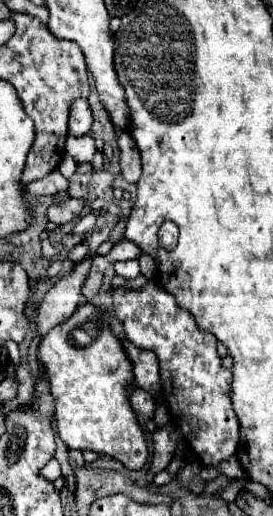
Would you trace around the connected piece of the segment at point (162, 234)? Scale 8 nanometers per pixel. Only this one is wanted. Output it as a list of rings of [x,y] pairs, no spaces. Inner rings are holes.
[[[165,221],[159,229],[159,243],[163,249],[171,251],[177,245],[177,225],[173,221]]]

